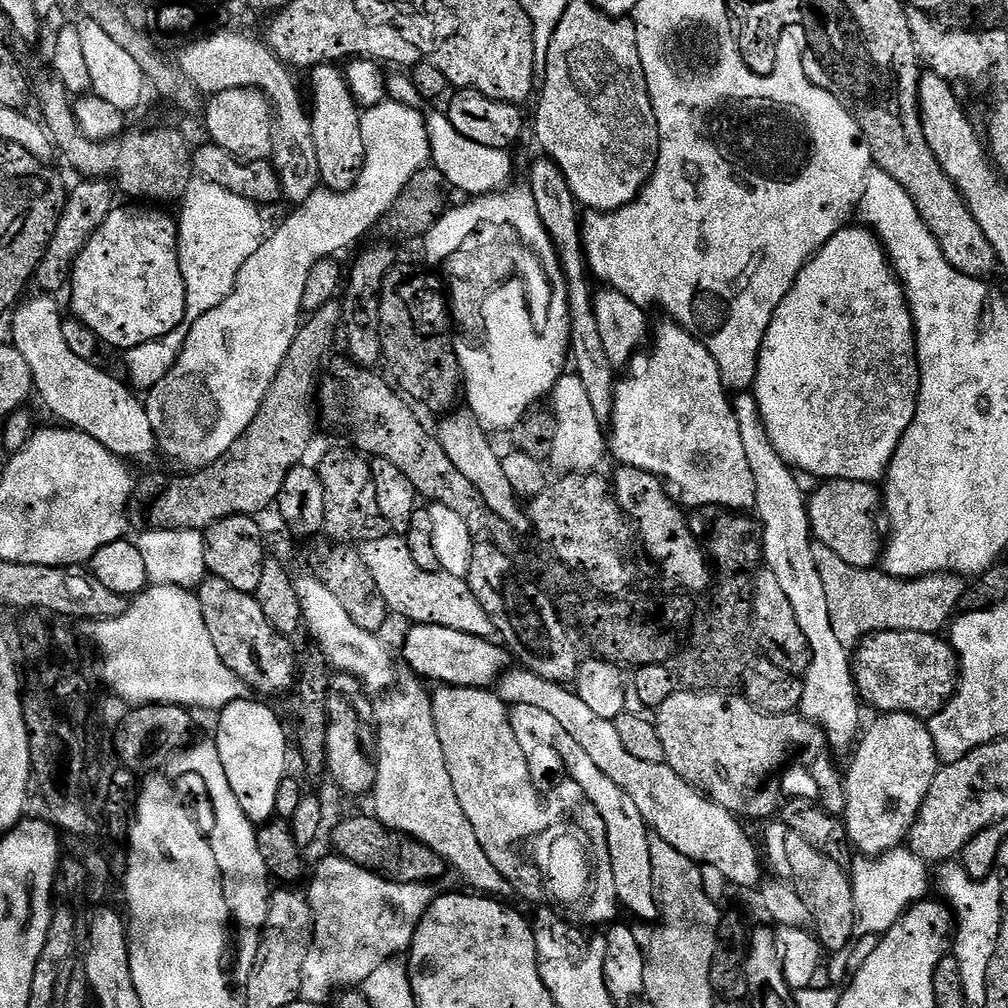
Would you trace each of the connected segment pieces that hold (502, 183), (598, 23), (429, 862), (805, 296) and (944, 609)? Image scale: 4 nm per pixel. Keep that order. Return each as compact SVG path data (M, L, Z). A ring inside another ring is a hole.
M443 111L427 117L428 137L432 142L431 163L448 179L453 189L461 188L472 198L489 194L499 194L509 187L512 180L512 160L509 153L502 148L482 146L466 138L452 125Z
M569 6L555 25L556 33L552 36L552 45L548 48L548 86L544 90L544 98L540 102L540 121L536 128L540 131L540 140L544 148L559 165L560 171L568 179L568 185L585 209L600 212L615 212L618 208L625 208L633 204L636 197L647 187L652 175L655 174L656 163L660 158L660 123L652 105L652 89L649 87L648 70L645 67L642 51L642 33L635 23L628 18L617 18L607 11L596 8L576 8Z
M372 814L352 816L342 821L332 832L332 844L336 847L333 848L335 855L399 884L436 882L446 869L446 861L439 852L405 832L386 826Z
M845 226L816 251L815 256L798 274L794 286L790 286L790 294L782 298L776 316L770 322L768 333L764 339L764 347L760 350L760 365L756 367L756 383L754 395L760 403L760 412L764 415L769 436L786 463L793 469L816 475L821 481L829 480L867 480L880 482L888 475L892 460L896 457L902 438L910 426L920 401L920 353L918 351L918 335L916 321L912 318L912 310L900 277L888 257L885 245L876 232L867 227L852 228Z
M837 558L830 560L822 568L824 585L828 591L834 634L838 634L845 646L859 645L864 637L876 632L939 633L949 627L964 599L966 580L955 572L901 578L876 568L855 568Z

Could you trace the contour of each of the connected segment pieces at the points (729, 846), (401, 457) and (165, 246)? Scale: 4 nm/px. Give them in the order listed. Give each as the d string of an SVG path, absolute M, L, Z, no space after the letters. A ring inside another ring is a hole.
M513 671L500 677L498 695L505 704L538 706L538 710L554 714L554 718L558 718L558 722L562 722L562 726L566 726L574 738L578 738L580 745L594 758L595 765L637 800L655 835L665 836L668 839L665 841L671 847L701 866L708 865L720 870L729 885L752 888L756 883L761 883L760 852L748 837L747 830L740 825L743 823L736 813L716 804L711 797L684 780L667 762L638 758L629 750L615 723L598 718L598 714L594 714L594 710L590 710L590 706L586 706L586 702L582 702L571 687L542 678L537 672L523 671Z
M343 359L335 361L336 373L332 377L329 375L318 389L322 416L324 408L324 416L330 423L349 424L361 436L365 453L381 456L381 461L398 466L412 480L425 501L437 500L457 512L455 515L464 519L477 541L505 542L513 538L513 530L486 504L469 478L454 466L437 433L420 421L419 414L411 408L413 405L395 387L392 389L376 370L351 359Z
M117 206L112 209L111 214L106 218L106 222L92 237L88 239L88 245L80 252L76 263L72 265L70 281L72 280L72 312L71 315L80 323L87 325L94 334L108 347L121 348L127 350L137 348L143 344L149 344L152 340L161 340L164 336L169 336L174 329L181 327L188 316L188 287L184 281L184 271L180 265L182 259L181 249L178 247L178 224L164 212L159 212L156 206L140 206L144 208L123 208Z

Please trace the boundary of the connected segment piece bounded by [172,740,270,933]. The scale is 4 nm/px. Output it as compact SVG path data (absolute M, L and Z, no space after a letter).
M197 741L189 745L179 755L173 757L172 767L178 776L200 776L208 783L208 792L212 795L212 808L216 811L216 836L214 835L214 847L216 857L220 859L223 871L229 877L240 880L240 884L246 891L252 892L244 896L234 904L234 920L240 923L248 932L259 933L263 929L264 921L268 919L270 891L268 892L268 876L270 869L268 860L264 856L264 849L260 846L257 825L253 824L251 818L244 812L244 805L236 797L230 784L225 763L221 759L215 741Z

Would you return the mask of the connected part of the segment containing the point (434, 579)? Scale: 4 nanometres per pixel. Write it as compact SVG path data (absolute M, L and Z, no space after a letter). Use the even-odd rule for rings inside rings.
M389 534L377 540L366 540L358 548L361 558L370 566L371 573L383 591L389 609L400 616L405 616L412 624L433 624L434 626L446 626L450 630L462 630L462 634L474 634L475 636L495 637L497 621L485 610L482 602L472 592L472 585L462 576L452 576L449 572L435 570L431 572L412 553L412 547L403 535Z

